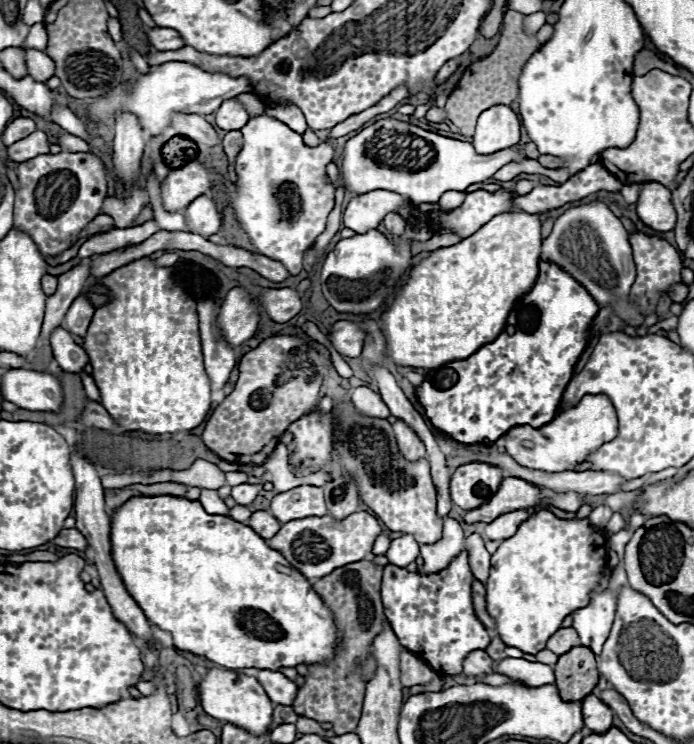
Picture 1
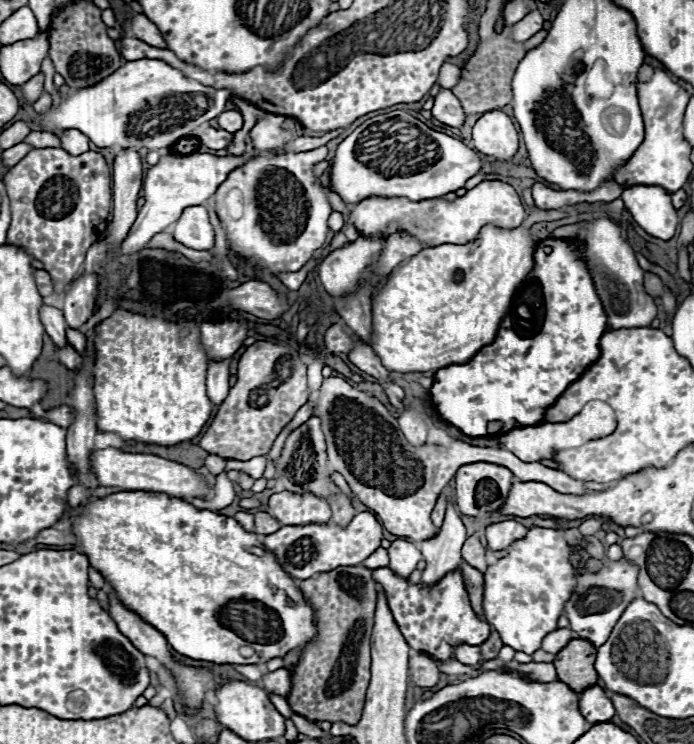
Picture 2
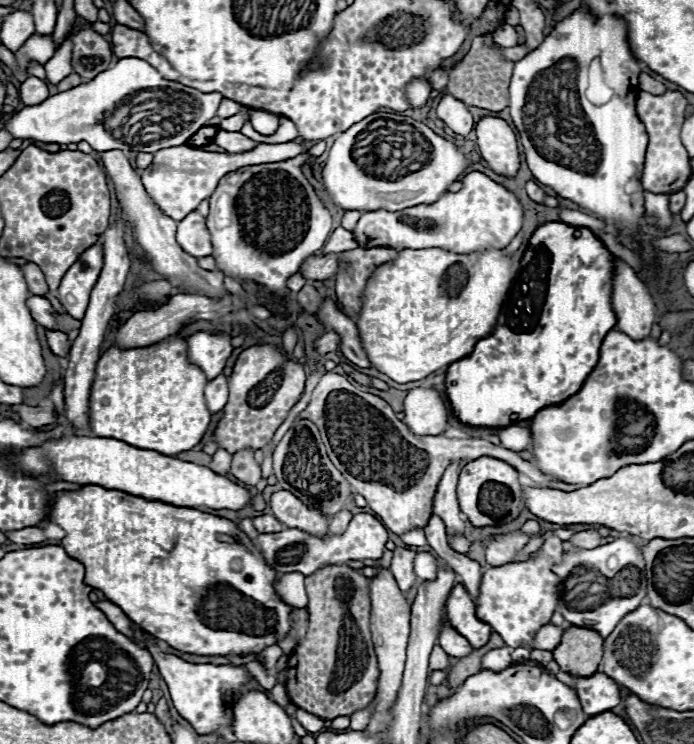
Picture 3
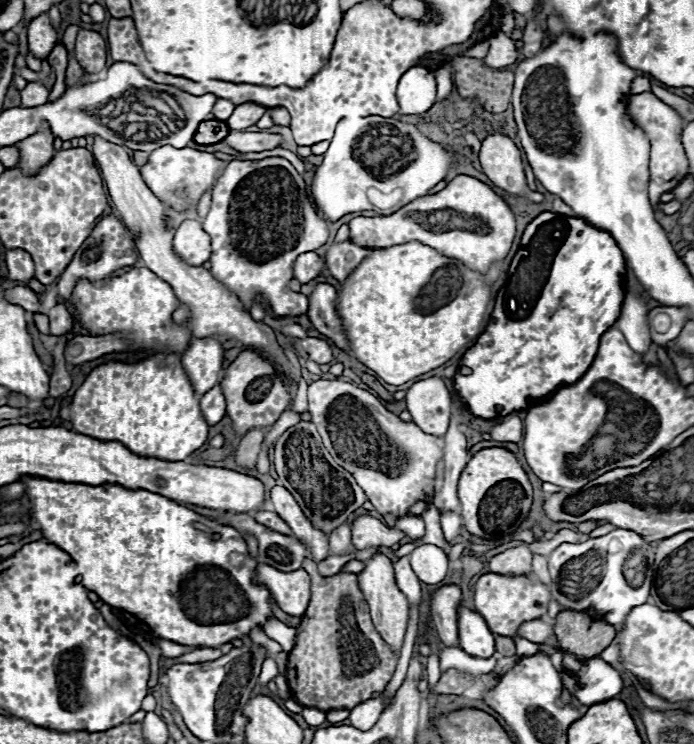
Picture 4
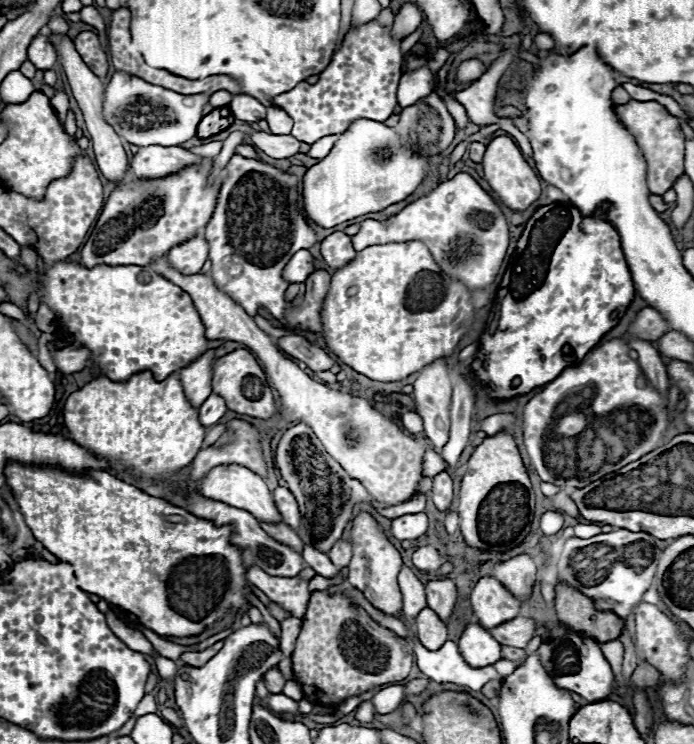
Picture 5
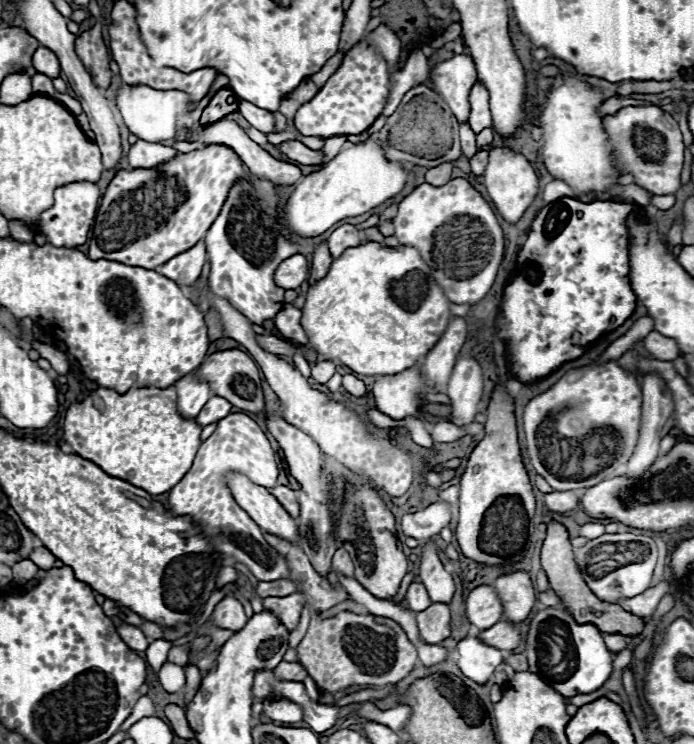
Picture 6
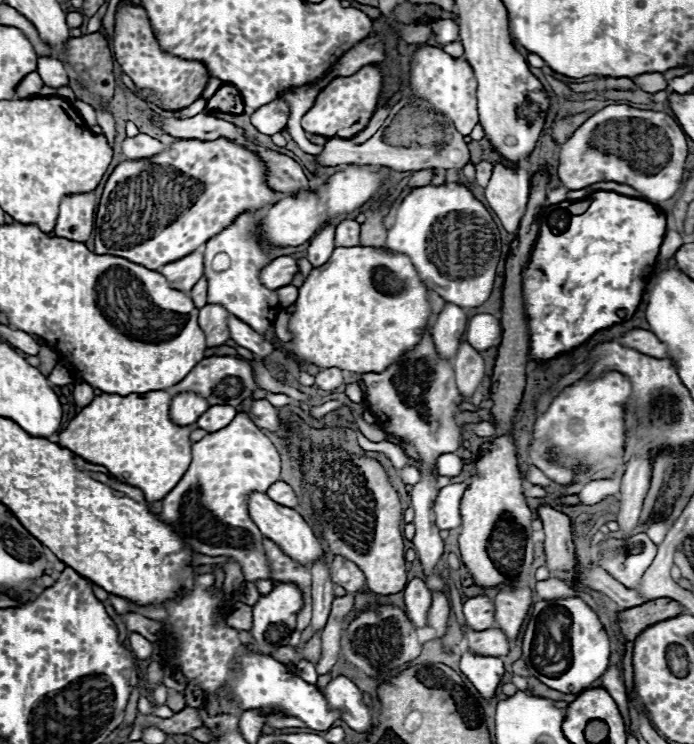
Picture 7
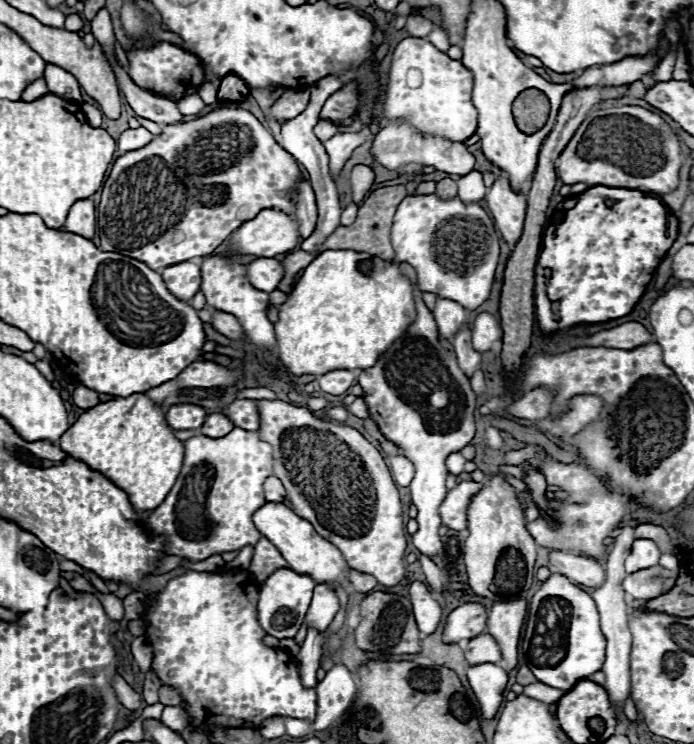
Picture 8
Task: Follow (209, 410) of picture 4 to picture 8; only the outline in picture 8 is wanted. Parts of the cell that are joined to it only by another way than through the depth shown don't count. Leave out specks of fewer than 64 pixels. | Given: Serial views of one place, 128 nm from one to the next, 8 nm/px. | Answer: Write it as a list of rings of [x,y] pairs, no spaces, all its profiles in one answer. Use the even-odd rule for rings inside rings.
[[[214,412],[214,414],[206,416],[200,432],[202,432],[204,436],[210,436],[210,438],[222,438],[222,436],[228,434],[232,428],[234,428],[234,422],[232,422],[226,414]]]

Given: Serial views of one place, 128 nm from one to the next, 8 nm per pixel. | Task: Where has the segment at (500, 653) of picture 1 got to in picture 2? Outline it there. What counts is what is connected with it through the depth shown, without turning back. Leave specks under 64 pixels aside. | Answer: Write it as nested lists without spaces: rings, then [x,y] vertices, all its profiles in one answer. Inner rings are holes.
[[[496,630],[490,634],[490,638],[488,638],[488,642],[484,642],[480,648],[482,648],[482,658],[484,660],[494,660],[496,656],[498,656],[498,652],[500,652],[500,648],[502,648],[504,644],[500,642],[500,636],[496,634]]]

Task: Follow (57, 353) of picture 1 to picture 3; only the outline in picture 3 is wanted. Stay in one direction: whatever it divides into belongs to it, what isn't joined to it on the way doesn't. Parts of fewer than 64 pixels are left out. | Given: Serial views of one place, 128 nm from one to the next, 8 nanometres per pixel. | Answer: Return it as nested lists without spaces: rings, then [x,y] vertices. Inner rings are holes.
[[[30,296],[26,304],[28,304],[34,320],[40,326],[44,326],[46,330],[58,330],[58,322],[56,322],[54,308],[52,308],[52,304],[44,296]]]

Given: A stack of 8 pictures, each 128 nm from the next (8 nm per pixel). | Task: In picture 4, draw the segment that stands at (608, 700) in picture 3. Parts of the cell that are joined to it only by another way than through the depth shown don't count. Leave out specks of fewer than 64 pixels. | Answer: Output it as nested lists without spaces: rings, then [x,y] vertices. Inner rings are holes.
[[[564,654],[562,682],[584,706],[612,700],[622,690],[622,678],[610,664],[600,658],[580,662],[574,654]]]

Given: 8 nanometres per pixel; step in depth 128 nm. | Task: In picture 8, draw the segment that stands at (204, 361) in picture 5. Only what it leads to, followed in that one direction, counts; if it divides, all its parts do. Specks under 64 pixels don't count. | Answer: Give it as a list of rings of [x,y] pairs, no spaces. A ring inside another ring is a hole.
[[[174,404],[166,414],[166,420],[174,430],[196,430],[202,426],[204,418],[206,410],[192,404]]]

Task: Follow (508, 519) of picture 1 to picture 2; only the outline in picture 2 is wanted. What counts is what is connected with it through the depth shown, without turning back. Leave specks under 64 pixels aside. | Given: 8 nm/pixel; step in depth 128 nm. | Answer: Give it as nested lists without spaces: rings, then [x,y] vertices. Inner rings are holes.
[[[504,520],[504,522],[490,524],[490,526],[486,528],[488,548],[490,548],[490,550],[504,550],[504,548],[508,548],[516,538],[524,538],[526,532],[528,532],[528,528],[526,528],[524,524],[520,524],[518,520]]]

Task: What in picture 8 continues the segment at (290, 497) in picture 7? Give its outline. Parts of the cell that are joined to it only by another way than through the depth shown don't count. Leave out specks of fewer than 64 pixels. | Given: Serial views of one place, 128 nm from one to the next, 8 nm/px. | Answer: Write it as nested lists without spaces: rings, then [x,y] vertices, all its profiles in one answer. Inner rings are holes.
[[[270,476],[266,482],[264,482],[264,494],[266,494],[266,500],[268,502],[284,502],[286,498],[286,492],[284,492],[284,486],[278,478]]]

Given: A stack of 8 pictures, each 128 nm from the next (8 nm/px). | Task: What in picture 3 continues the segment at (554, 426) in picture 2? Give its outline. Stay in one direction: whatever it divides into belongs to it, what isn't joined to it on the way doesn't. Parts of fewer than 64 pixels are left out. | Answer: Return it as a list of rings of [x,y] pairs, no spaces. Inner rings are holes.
[[[504,426],[500,428],[500,442],[504,448],[514,450],[514,452],[524,452],[524,450],[532,450],[534,446],[534,434],[530,428],[522,428],[522,426]]]

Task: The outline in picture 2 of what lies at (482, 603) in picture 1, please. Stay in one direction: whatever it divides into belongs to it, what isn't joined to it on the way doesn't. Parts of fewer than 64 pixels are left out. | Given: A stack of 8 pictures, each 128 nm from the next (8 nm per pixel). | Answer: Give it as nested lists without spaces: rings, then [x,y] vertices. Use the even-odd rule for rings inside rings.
[[[462,564],[460,566],[462,574],[464,574],[464,582],[466,582],[466,590],[470,594],[470,602],[472,602],[472,608],[474,612],[484,620],[484,612],[482,612],[482,594],[484,594],[484,580],[482,580],[482,574],[468,566],[468,564]]]

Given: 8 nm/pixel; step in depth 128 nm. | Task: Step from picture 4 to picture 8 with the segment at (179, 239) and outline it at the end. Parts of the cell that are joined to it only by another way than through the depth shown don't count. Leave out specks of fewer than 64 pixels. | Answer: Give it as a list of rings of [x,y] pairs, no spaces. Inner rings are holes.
[[[190,260],[180,262],[176,266],[166,266],[162,270],[162,278],[168,290],[184,302],[190,300],[200,290],[200,266]]]

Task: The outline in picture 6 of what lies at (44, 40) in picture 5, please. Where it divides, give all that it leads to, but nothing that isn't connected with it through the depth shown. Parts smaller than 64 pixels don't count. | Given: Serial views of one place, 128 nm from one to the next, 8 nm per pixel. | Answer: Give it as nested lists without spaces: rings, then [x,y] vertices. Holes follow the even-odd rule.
[[[40,46],[36,48],[34,56],[32,56],[32,66],[40,72],[40,74],[46,74],[50,78],[58,78],[60,76],[60,64],[58,64],[58,58],[56,54],[52,54],[52,50]]]

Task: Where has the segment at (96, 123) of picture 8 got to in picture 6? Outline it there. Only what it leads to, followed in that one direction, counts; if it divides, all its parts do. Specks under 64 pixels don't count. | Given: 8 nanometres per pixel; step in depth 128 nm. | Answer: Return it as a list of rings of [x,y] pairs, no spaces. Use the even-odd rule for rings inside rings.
[[[56,92],[56,94],[52,96],[52,98],[54,98],[54,100],[58,100],[60,104],[63,104],[75,116],[83,113],[81,104],[75,98],[72,98],[68,94],[61,94],[60,92]]]

